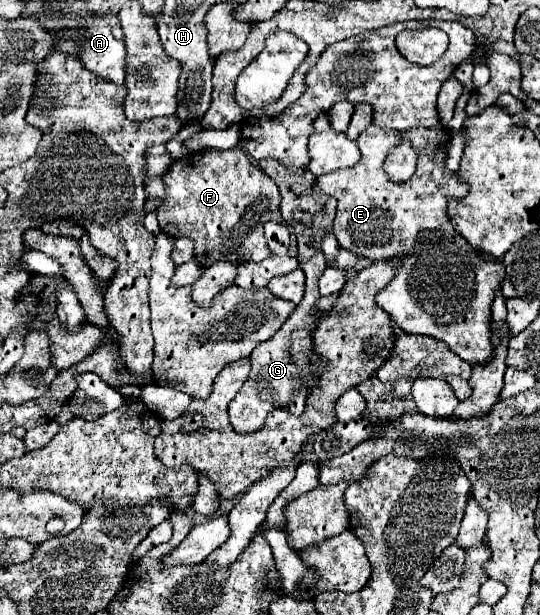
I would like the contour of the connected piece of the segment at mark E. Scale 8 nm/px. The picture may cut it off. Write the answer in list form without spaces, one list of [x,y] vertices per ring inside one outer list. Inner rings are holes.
[[[370,125],[364,133],[358,137],[358,147],[362,153],[362,159],[350,167],[332,171],[328,175],[318,177],[318,185],[324,193],[338,199],[338,211],[334,219],[334,235],[342,249],[358,253],[360,257],[372,259],[372,261],[388,261],[392,257],[400,257],[400,273],[392,279],[392,283],[376,295],[376,303],[390,313],[390,317],[396,321],[396,325],[404,333],[412,335],[428,335],[434,339],[444,341],[458,357],[462,357],[468,363],[480,363],[492,359],[492,343],[490,343],[490,305],[494,301],[496,287],[504,281],[504,265],[500,261],[490,263],[482,261],[478,251],[460,237],[448,225],[448,201],[462,199],[468,193],[468,185],[462,183],[456,175],[446,173],[444,159],[446,149],[450,143],[450,131],[444,127],[438,129],[408,129],[408,131],[384,131],[382,127]],[[396,141],[410,141],[414,151],[418,153],[418,165],[416,173],[406,183],[392,183],[386,175],[382,163],[388,157],[390,149],[396,145]]]

